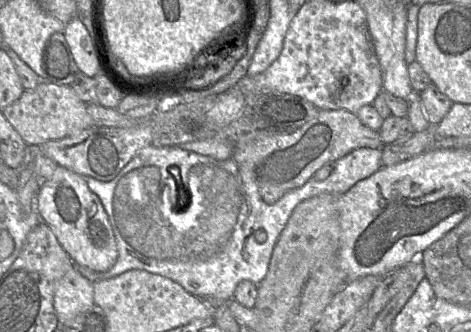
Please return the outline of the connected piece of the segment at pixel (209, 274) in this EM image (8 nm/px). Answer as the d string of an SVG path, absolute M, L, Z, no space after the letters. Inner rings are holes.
M148 146L140 150L112 181L102 182L93 177L86 177L88 187L99 197L109 217L109 221L117 243L118 258L113 267L105 272L96 272L84 266L76 266L76 269L91 283L114 278L130 270L145 270L173 280L174 282L181 285L182 288L184 288L188 293L198 297L203 301L208 301L209 304L215 304L216 302L226 302L227 300L234 297L235 288L241 281L249 280L258 285L264 279L274 247L292 212L301 202L323 193L343 195L355 184L380 170L382 168L381 157L382 149L373 149L368 147L355 149L335 162L333 172L325 180L318 181L312 177L303 186L285 193L276 203L267 204L262 200L254 181L250 177L244 177L240 173L236 162L232 158L228 158L226 160L217 160L209 156L183 150L180 147ZM260 229L264 230L267 235L266 240L262 243L258 242L255 238L257 232Z

